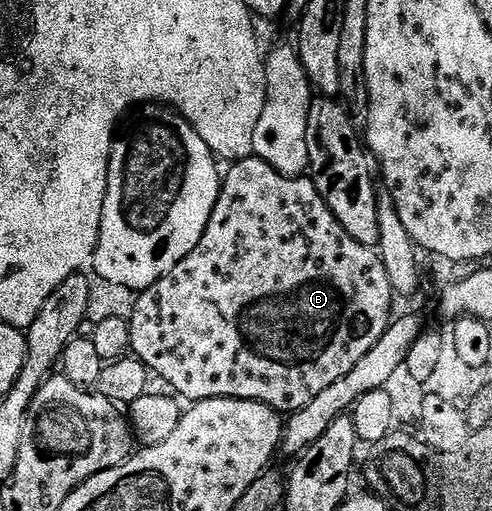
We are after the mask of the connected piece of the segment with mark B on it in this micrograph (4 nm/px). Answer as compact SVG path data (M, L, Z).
M255 155L243 157L229 169L232 170L223 174L218 203L210 215L210 223L202 239L198 239L198 247L194 247L194 251L190 251L190 255L186 255L186 259L182 259L169 273L159 277L155 285L137 296L140 298L136 301L136 310L128 321L132 340L131 352L155 376L157 373L169 385L169 390L177 389L181 394L176 393L184 401L188 400L188 403L210 399L242 399L257 401L281 414L291 415L297 409L306 407L306 403L310 403L314 395L326 391L330 383L342 379L342 375L346 375L346 371L350 371L354 363L358 363L358 359L362 359L362 355L366 355L366 351L370 351L370 347L378 343L394 317L392 284L390 279L386 279L386 267L379 252L373 246L358 243L343 229L320 192L316 190L316 184L307 176L288 177Z

